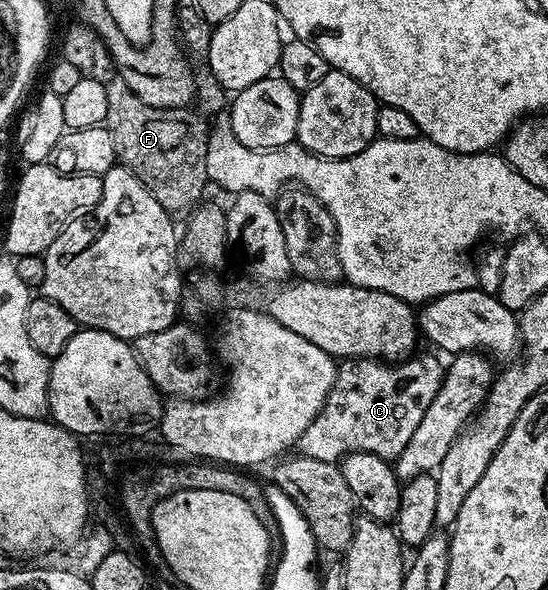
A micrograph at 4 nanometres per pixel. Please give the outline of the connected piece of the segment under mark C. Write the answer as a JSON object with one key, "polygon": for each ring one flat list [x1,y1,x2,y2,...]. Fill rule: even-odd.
{"polygon":[[413,354,403,361,345,359,336,380,314,421,302,433,299,454,339,464,350,453,374,453,395,461,406,449,414,429,422,425,426,409,438,397,446,374,445,364,432,355]]}

